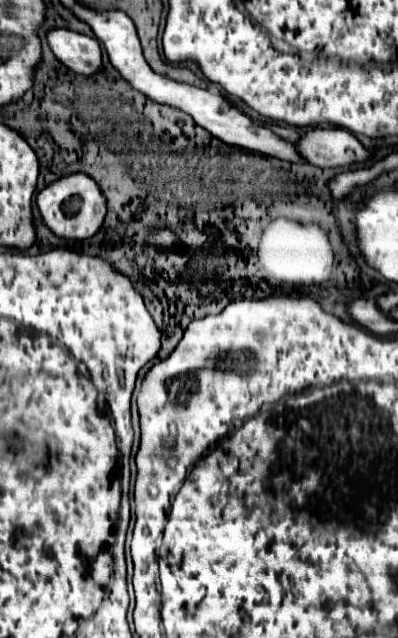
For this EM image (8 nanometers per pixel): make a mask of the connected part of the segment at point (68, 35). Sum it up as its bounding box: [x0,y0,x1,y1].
[47,27,101,75]

